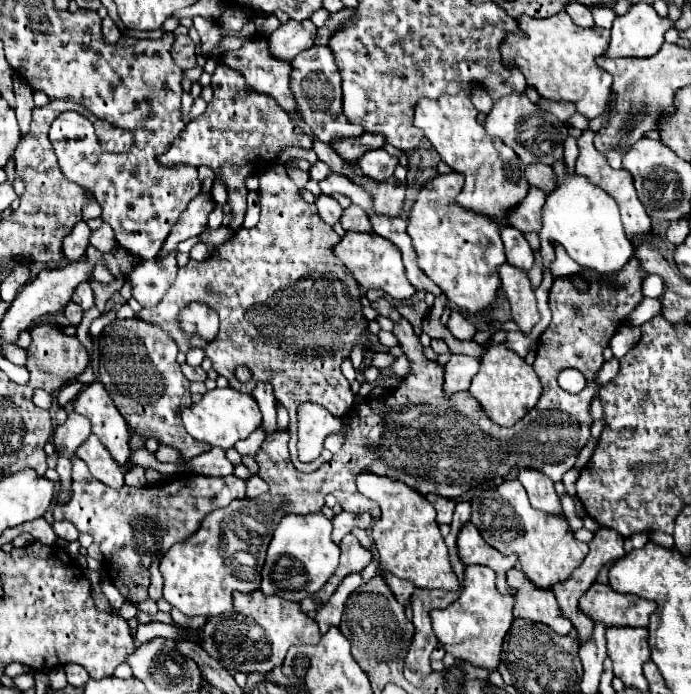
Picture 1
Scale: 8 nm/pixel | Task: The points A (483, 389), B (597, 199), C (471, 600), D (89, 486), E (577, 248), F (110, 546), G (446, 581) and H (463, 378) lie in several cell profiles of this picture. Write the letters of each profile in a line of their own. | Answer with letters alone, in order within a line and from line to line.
A
B E
C
D F
G
H

